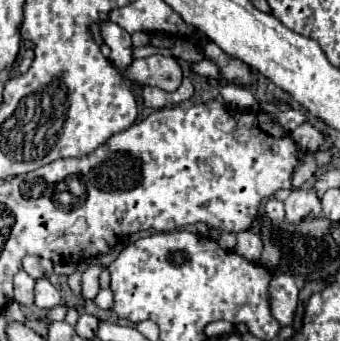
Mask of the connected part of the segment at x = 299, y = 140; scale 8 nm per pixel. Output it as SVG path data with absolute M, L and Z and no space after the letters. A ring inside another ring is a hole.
M302 124L292 132L292 138L304 152L316 152L318 146L324 142L324 134L320 134L314 126Z

